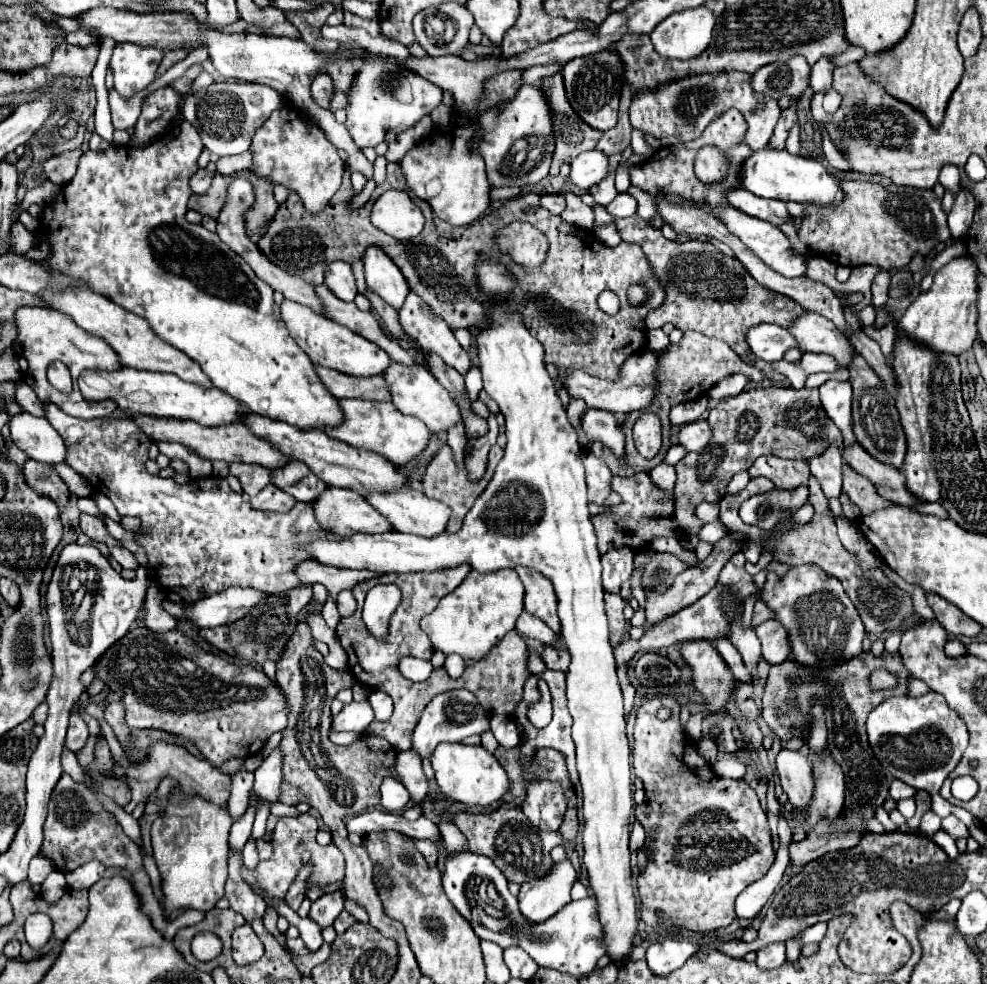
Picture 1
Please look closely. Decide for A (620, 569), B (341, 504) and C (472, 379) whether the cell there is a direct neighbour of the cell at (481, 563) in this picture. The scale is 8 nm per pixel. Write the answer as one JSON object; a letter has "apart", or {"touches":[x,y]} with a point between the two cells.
{"A":{"touches":[601,574]},"B":{"touches":[369,534]},"C":{"touches":[481,376]}}

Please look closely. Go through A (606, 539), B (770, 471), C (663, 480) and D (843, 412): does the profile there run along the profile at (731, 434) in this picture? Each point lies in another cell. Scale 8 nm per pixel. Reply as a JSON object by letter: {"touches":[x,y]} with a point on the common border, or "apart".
{"A":{"touches":[675,517]},"B":{"touches":[778,457]},"C":{"touches":[676,477]},"D":{"touches":[829,417]}}

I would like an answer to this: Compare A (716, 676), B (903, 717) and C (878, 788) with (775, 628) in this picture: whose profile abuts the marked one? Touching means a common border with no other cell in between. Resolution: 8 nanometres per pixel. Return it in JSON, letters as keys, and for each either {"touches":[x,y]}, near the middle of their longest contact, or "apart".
{"A":"apart","B":"apart","C":{"touches":[781,662]}}

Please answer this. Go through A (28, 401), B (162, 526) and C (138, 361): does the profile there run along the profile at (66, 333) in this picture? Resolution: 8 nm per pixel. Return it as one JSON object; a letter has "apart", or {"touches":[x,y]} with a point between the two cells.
{"A":{"touches":[37,397]},"B":{"touches":[71,415]},"C":{"touches":[89,332]}}

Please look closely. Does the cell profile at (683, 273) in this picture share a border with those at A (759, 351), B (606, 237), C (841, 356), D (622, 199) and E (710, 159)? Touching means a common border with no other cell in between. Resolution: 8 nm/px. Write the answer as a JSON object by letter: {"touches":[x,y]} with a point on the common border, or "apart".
{"A":{"touches":[761,325]},"B":{"touches":[616,227]},"C":{"touches":[797,319]},"D":{"touches":[613,216]},"E":"apart"}

